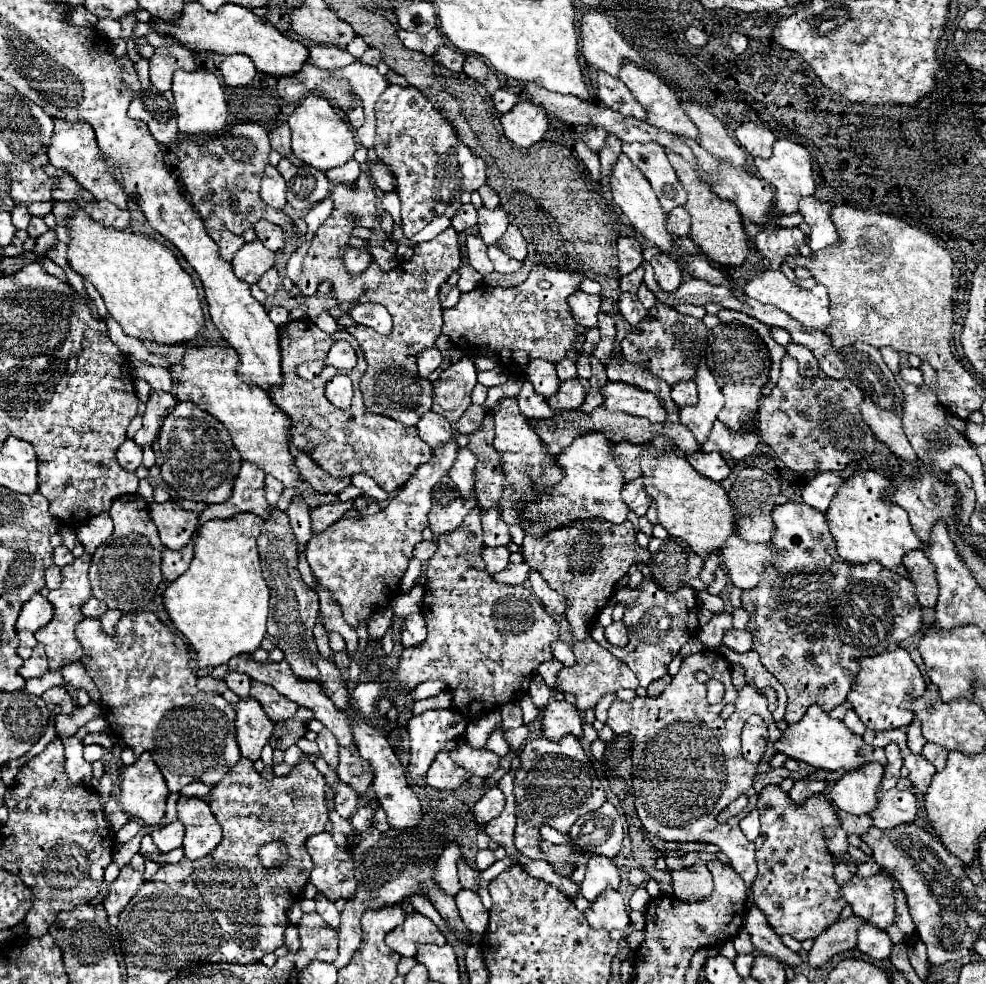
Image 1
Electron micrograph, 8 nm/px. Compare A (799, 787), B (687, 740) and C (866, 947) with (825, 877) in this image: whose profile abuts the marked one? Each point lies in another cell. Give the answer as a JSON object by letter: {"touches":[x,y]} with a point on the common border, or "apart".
{"A":{"touches":[805,802]},"B":{"touches":[756,873]},"C":"apart"}

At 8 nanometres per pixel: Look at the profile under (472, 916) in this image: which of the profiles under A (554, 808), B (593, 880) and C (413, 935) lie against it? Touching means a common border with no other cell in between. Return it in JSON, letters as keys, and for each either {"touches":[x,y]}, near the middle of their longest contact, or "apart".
{"A":"apart","B":"apart","C":"apart"}

